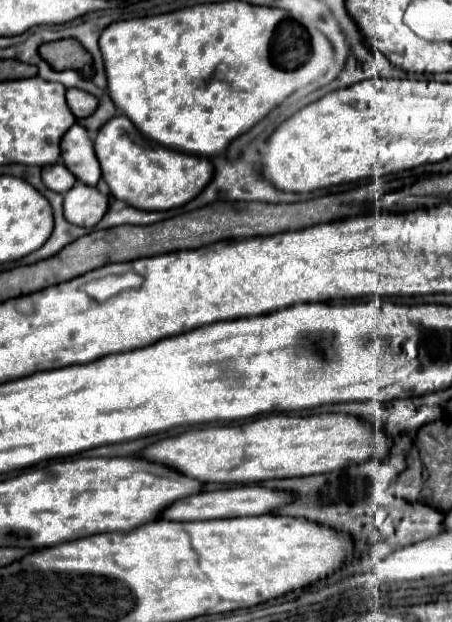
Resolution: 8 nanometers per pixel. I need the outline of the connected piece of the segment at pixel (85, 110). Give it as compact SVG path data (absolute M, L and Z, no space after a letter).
M68 89L66 101L68 101L68 107L70 107L70 111L74 113L76 119L92 115L96 105L98 105L98 99L94 95L82 91L82 89Z

